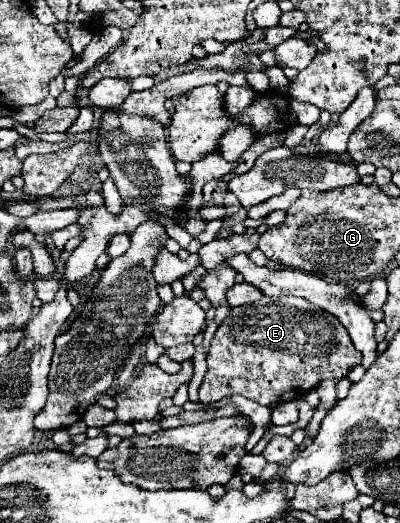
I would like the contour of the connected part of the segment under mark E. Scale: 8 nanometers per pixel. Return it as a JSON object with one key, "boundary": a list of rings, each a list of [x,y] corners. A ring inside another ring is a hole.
{"boundary":[[[263,296],[251,306],[231,310],[229,316],[219,324],[209,344],[207,372],[199,386],[199,400],[203,404],[211,404],[221,398],[241,394],[261,406],[275,406],[285,400],[303,398],[307,392],[317,388],[321,380],[347,376],[347,372],[357,364],[361,364],[361,352],[353,346],[345,326],[333,314],[327,314],[319,306],[313,306],[297,296]],[[313,350],[323,350],[323,354],[317,356]]]}

